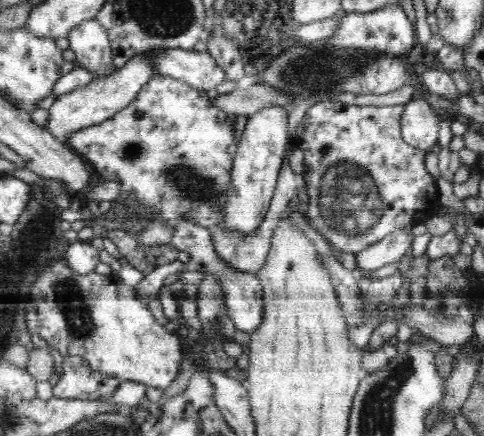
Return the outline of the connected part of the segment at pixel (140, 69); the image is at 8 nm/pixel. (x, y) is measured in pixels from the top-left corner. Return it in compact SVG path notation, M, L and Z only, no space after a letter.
M145 52L136 54L127 64L119 67L114 74L107 75L107 78L93 78L88 85L58 96L50 106L48 123L44 129L48 130L48 133L57 140L66 142L66 139L75 131L84 130L90 126L98 126L99 123L111 118L121 109L128 107L140 93L140 89L155 76L152 62L144 56Z

